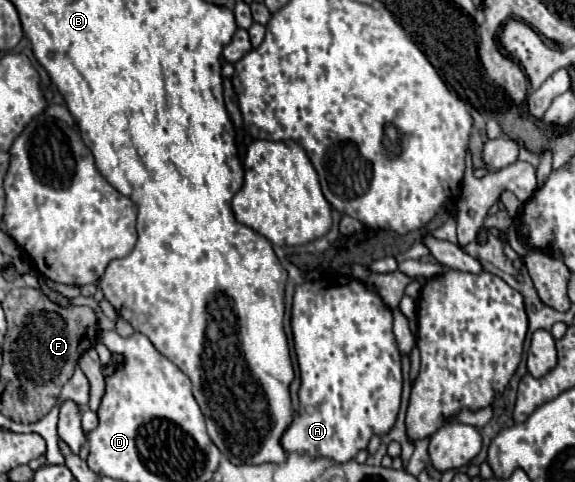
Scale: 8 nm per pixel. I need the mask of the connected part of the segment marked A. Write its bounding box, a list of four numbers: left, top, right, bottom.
[281,276,401,462]

